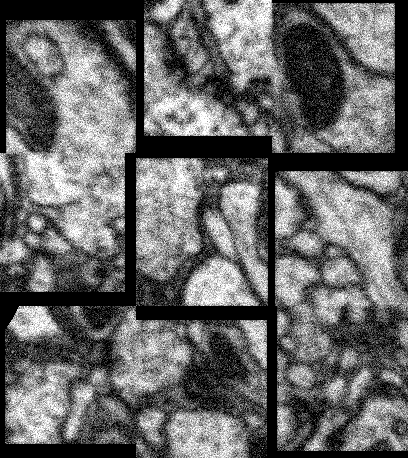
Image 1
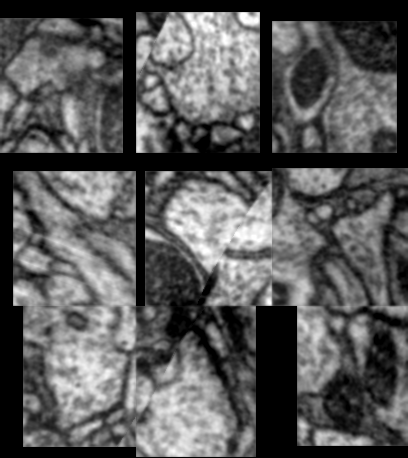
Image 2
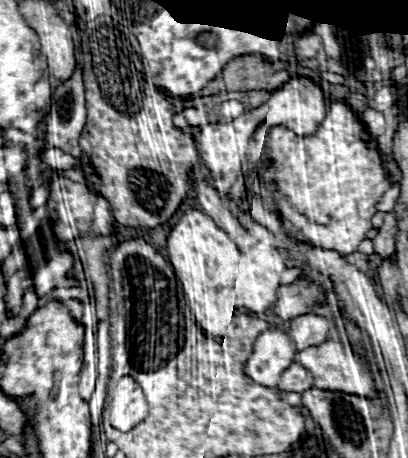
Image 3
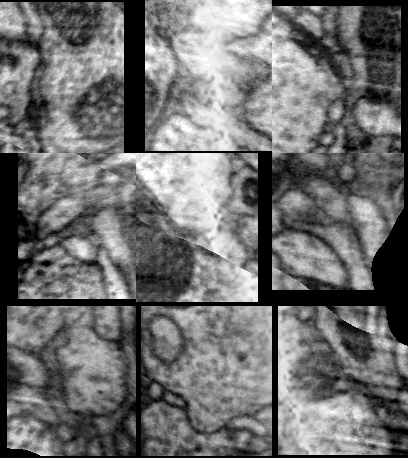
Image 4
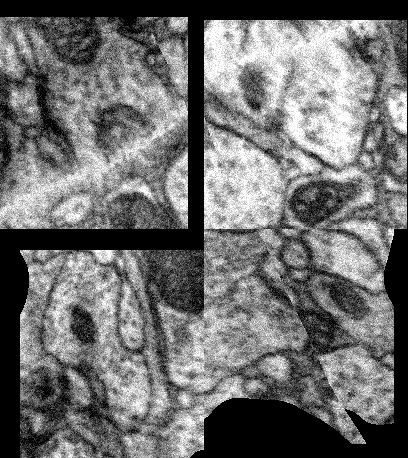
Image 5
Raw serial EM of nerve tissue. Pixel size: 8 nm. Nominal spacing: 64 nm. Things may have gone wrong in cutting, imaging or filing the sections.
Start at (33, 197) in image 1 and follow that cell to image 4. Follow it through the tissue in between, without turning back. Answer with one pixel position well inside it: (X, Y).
(168, 340)

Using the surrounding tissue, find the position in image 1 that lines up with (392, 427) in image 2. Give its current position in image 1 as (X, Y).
(258, 405)

